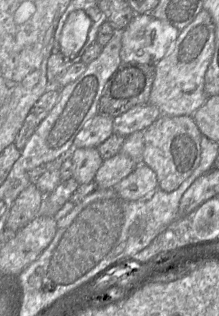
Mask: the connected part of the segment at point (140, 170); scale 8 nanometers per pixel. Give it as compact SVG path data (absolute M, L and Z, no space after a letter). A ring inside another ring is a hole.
M140 163L113 188L118 195L128 201L135 201L152 194L158 187L155 172L145 163Z

